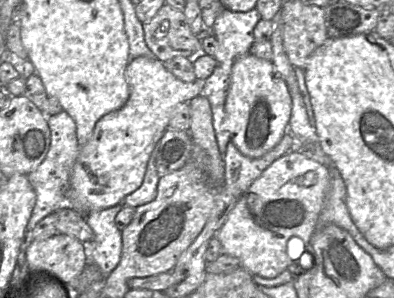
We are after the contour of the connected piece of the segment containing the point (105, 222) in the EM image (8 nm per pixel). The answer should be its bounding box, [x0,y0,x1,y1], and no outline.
[84,204,124,280]

